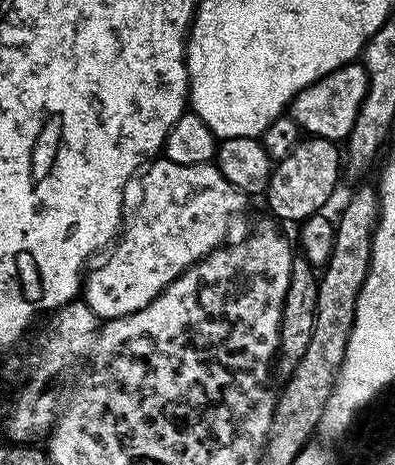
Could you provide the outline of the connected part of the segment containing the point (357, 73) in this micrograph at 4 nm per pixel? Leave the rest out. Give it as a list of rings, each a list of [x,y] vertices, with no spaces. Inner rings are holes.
[[[362,64],[342,65],[302,89],[291,100],[289,116],[298,123],[304,134],[324,137],[336,143],[346,142],[349,131],[353,131],[353,123],[357,123],[357,111],[361,111],[366,90],[367,73]]]

